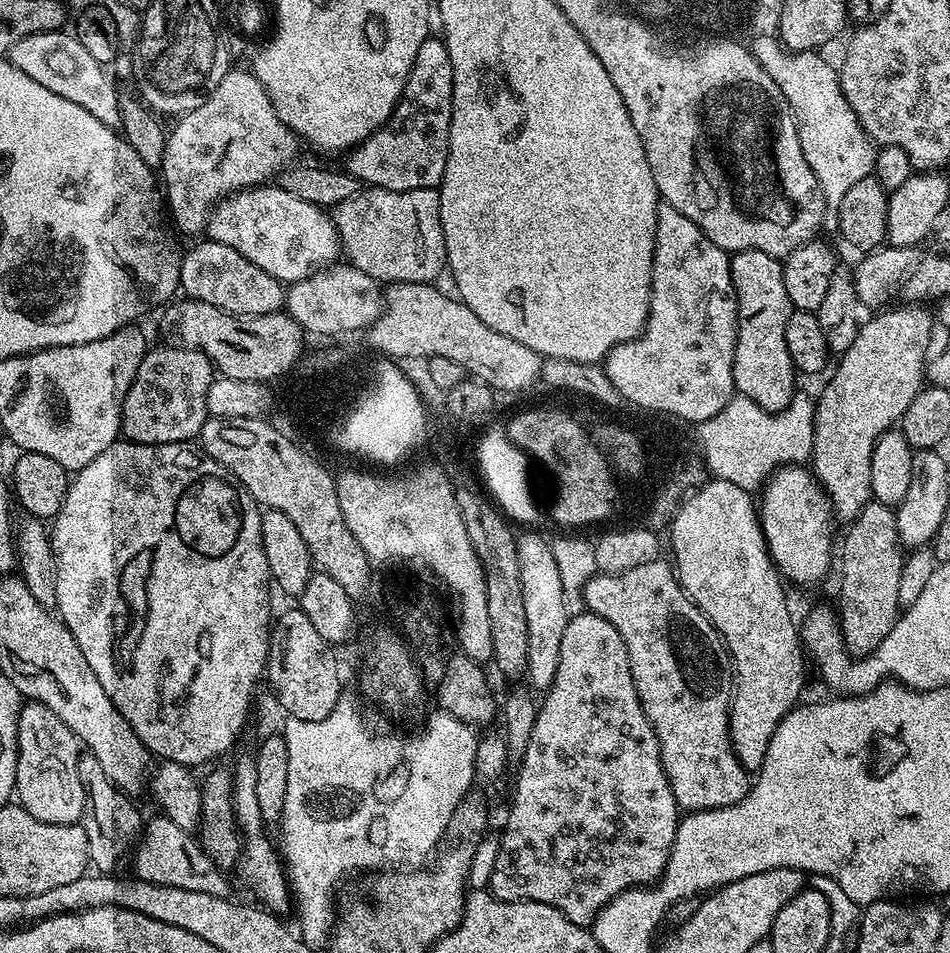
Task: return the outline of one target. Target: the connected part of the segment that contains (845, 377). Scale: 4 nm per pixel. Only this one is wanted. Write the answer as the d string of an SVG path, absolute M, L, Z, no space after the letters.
M912 302L908 308L892 308L869 315L866 326L858 330L858 338L850 345L850 350L839 353L840 365L831 369L832 377L820 392L820 400L815 401L814 446L810 471L824 487L828 501L832 503L833 513L844 522L850 522L872 500L870 490L870 458L874 446L882 433L889 431L906 414L906 406L914 402L926 384L926 356L924 351L932 340L932 316L927 307Z

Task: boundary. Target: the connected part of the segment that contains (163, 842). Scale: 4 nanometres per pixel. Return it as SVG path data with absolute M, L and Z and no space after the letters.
M158 816L143 829L130 856L130 864L136 867L135 879L154 882L162 886L182 886L182 890L198 890L202 894L228 896L228 880L225 869L219 868L204 849L199 847L193 835L176 826L169 818Z

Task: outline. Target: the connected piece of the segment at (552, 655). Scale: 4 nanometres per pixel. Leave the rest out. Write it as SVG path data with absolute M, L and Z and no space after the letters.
M528 530L517 537L517 552L520 555L520 581L524 586L524 605L528 632L528 670L533 689L547 690L557 673L558 655L561 650L563 631L570 619L567 600L564 599L563 584L554 561L551 545L542 537Z

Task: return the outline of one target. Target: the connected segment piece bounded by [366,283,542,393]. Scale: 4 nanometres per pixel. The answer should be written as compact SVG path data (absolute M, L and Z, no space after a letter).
M393 284L383 293L383 312L375 322L366 329L368 344L377 348L381 357L393 357L397 361L407 362L412 359L425 359L430 356L451 358L464 368L469 377L481 380L489 388L500 392L520 392L531 386L542 376L542 358L530 346L522 346L522 342L514 342L514 338L506 338L506 334L498 334L498 330L490 330L474 310L461 304L455 295L447 296L431 284Z

